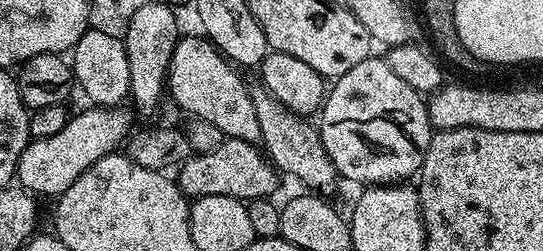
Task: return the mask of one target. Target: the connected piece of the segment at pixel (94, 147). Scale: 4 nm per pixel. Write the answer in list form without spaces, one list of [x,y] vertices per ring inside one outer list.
[[[86,107],[83,113],[75,112],[57,135],[32,139],[26,144],[18,160],[17,184],[28,193],[43,193],[51,199],[61,197],[88,167],[92,167],[92,163],[115,152],[130,137],[130,117],[131,110],[126,107]]]

